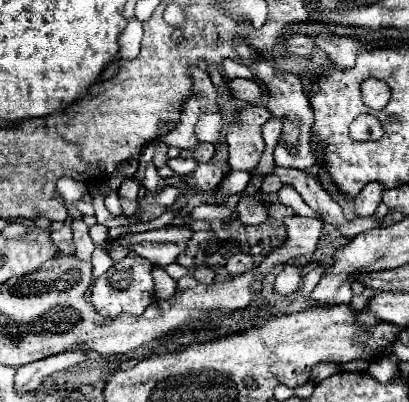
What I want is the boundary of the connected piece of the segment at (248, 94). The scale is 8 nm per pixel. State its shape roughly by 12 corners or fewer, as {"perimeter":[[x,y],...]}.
{"perimeter":[[234,78],[228,90],[248,104],[262,104],[264,92],[252,80]]}

